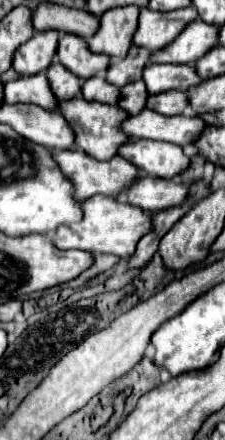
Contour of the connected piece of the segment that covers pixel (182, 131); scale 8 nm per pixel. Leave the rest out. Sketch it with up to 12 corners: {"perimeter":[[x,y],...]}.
{"perimeter":[[143,110],[121,124],[133,140],[193,144],[207,124],[199,116]]}

